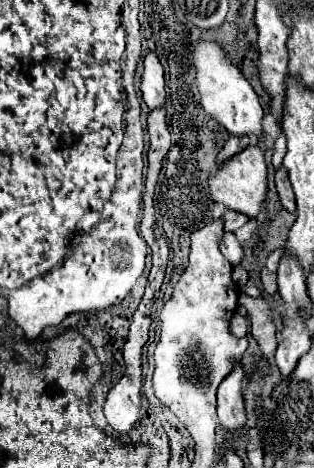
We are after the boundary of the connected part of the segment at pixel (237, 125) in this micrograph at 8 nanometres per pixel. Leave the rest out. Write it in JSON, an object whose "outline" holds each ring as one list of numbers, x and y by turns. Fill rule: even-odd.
{"outline":[[201,40,189,56,189,64,195,70,195,84,199,90,199,104,203,110,215,118,221,126,229,130,229,134,243,136,243,134,255,134,261,136,261,120,263,120,263,108,259,104,259,96,251,88,251,84,241,74,239,66,231,60,231,56,223,50,221,44,211,40]]}

